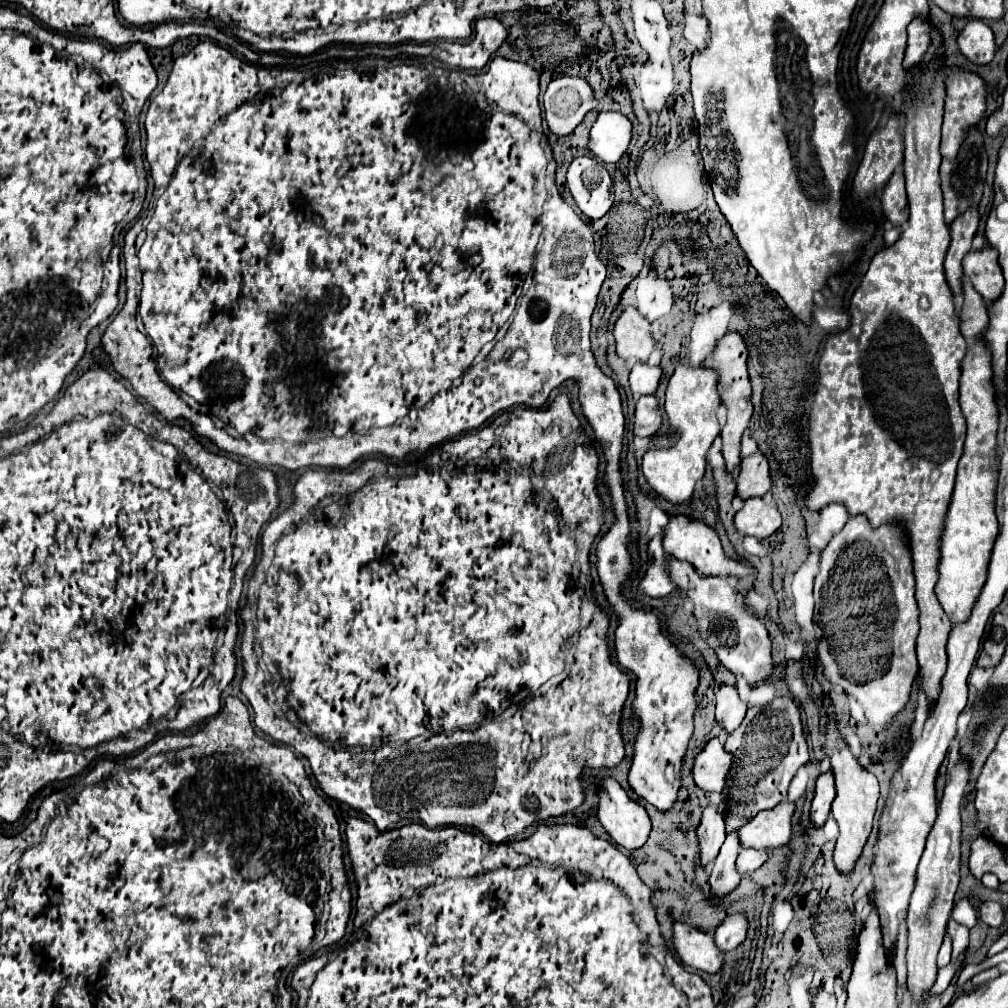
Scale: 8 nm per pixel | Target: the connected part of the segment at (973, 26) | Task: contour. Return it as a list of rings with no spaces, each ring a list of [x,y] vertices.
[[[967,19],[965,27],[959,31],[957,43],[961,53],[973,63],[989,63],[997,47],[993,31],[981,19]]]

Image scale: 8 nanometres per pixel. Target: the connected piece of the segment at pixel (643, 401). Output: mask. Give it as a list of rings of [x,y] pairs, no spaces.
[[[645,395],[637,399],[635,405],[635,423],[633,423],[633,433],[637,437],[649,437],[661,427],[661,411],[657,405],[655,395]]]

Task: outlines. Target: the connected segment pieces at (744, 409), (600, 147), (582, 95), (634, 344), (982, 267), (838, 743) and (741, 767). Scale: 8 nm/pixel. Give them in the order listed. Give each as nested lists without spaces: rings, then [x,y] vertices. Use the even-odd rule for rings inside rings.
[[[731,331],[731,333],[725,333],[717,341],[717,347],[713,349],[713,353],[703,361],[705,367],[717,371],[717,375],[719,375],[717,389],[719,389],[719,395],[721,395],[721,403],[727,407],[727,421],[725,421],[719,437],[721,437],[723,457],[725,457],[729,473],[735,473],[735,469],[741,463],[741,459],[739,459],[739,443],[741,443],[741,435],[743,435],[743,431],[749,425],[751,415],[753,415],[753,403],[751,403],[751,393],[753,391],[751,391],[751,383],[749,383],[747,357],[749,357],[749,351],[747,351],[745,339],[737,331]]]
[[[599,113],[589,131],[589,153],[599,163],[617,163],[631,141],[631,121],[623,113]]]
[[[557,77],[545,91],[545,119],[555,135],[571,133],[597,103],[589,83],[581,77]]]
[[[625,307],[615,321],[613,335],[617,341],[617,355],[621,359],[647,361],[653,351],[653,339],[649,337],[649,323],[637,313],[635,307]]]
[[[983,247],[979,251],[969,251],[963,257],[963,273],[969,277],[975,291],[989,303],[997,299],[1003,289],[1003,275],[997,263],[997,251],[993,247]]]
[[[837,721],[827,723],[823,737],[825,737],[825,741],[823,741],[821,749],[831,761],[831,773],[835,777],[835,789],[837,789],[837,797],[833,801],[831,815],[835,817],[835,821],[839,825],[839,837],[837,837],[837,847],[835,847],[833,857],[835,857],[837,869],[843,873],[849,873],[853,869],[857,857],[861,855],[861,849],[869,837],[869,831],[873,825],[873,813],[875,813],[877,799],[879,799],[879,783],[871,771],[867,771],[865,767],[861,767],[857,763],[851,749],[843,743]]]
[[[777,697],[765,707],[751,707],[743,723],[727,735],[725,751],[733,757],[721,795],[735,805],[755,801],[755,811],[775,807],[787,799],[787,787],[799,767],[809,761],[807,741],[803,737],[799,707],[791,697]]]

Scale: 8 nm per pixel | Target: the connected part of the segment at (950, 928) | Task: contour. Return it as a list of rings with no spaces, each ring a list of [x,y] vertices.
[[[949,919],[949,925],[947,925],[947,933],[951,935],[951,941],[953,941],[953,953],[951,953],[951,963],[955,963],[967,949],[969,945],[969,929],[955,923],[953,919]]]

